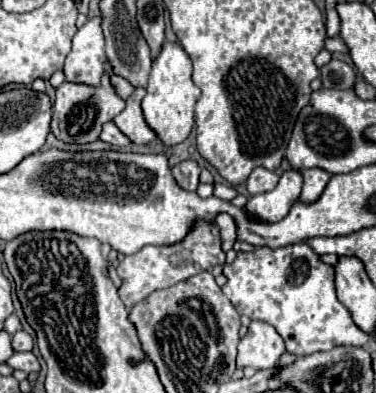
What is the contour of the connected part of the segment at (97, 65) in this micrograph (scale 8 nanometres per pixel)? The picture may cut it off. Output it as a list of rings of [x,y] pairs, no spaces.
[[[91,17],[73,37],[71,53],[65,59],[65,79],[97,85],[105,69],[105,39],[101,33],[101,17]]]

